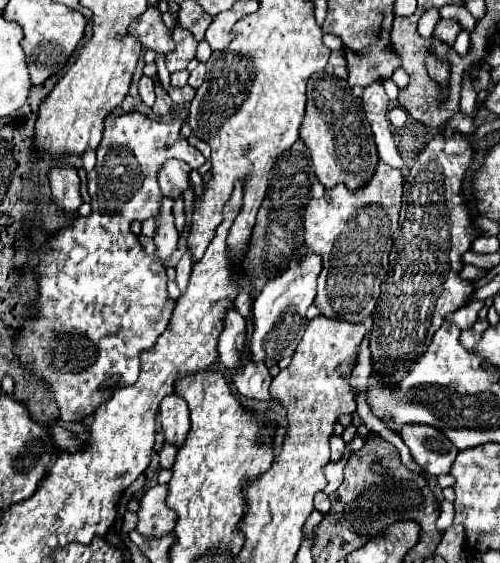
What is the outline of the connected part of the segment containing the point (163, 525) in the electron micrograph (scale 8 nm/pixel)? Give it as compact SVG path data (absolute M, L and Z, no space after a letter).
M157 484L143 496L137 522L137 530L141 534L163 536L173 530L177 518L175 512L171 512L171 508L167 506L165 498L167 498L167 484Z

